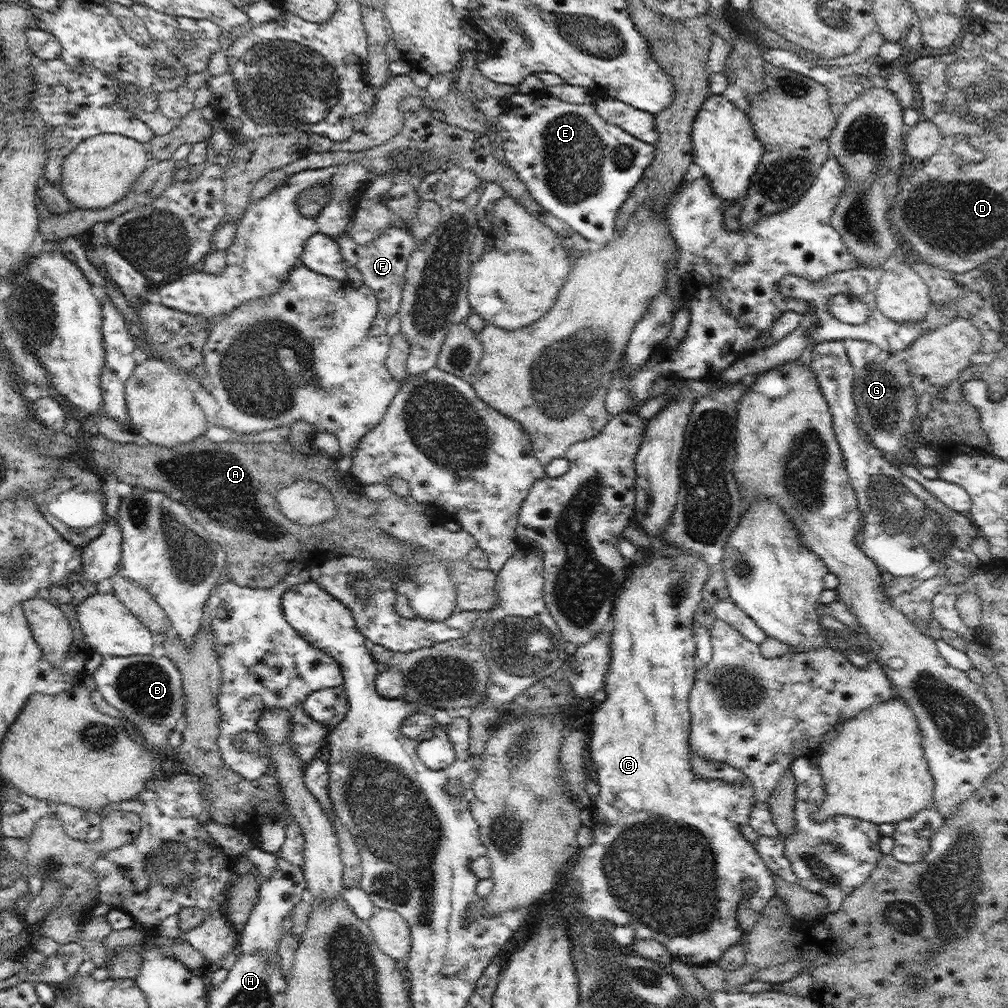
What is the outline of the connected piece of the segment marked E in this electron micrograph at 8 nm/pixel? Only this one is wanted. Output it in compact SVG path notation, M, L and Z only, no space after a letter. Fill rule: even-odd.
M542 90L530 93L513 93L500 99L500 106L502 113L498 116L498 123L496 125L499 136L502 137L503 150L505 154L505 162L510 164L520 177L520 180L529 188L533 200L536 200L540 207L548 210L550 214L556 216L557 219L564 220L580 237L584 238L586 243L594 242L600 247L606 246L608 242L616 237L616 215L620 211L620 207L630 197L632 189L635 189L638 181L642 178L644 171L651 165L654 158L656 147L653 144L648 144L629 132L626 132L620 126L606 122L596 110L592 103L588 104L572 104L566 100L560 100L555 96L549 96Z

